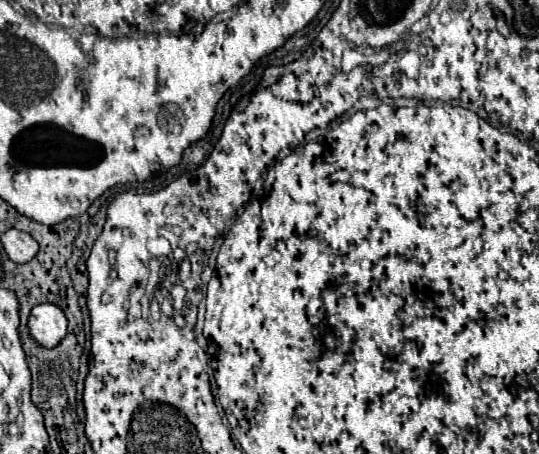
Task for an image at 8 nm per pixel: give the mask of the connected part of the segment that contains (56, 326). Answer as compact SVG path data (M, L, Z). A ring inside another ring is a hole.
M44 302L32 308L28 318L28 328L44 348L54 348L66 336L68 320L60 306Z

